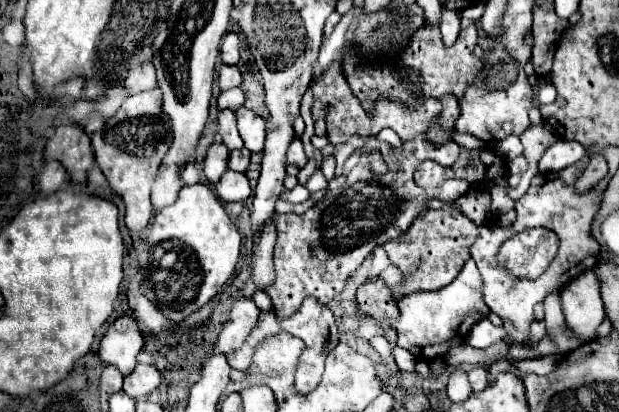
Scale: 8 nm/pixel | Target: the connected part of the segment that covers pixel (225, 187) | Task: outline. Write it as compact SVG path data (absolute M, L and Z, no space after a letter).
M226 170L220 182L216 184L216 194L222 202L244 202L250 198L252 188L248 184L246 174L236 174L234 170Z

